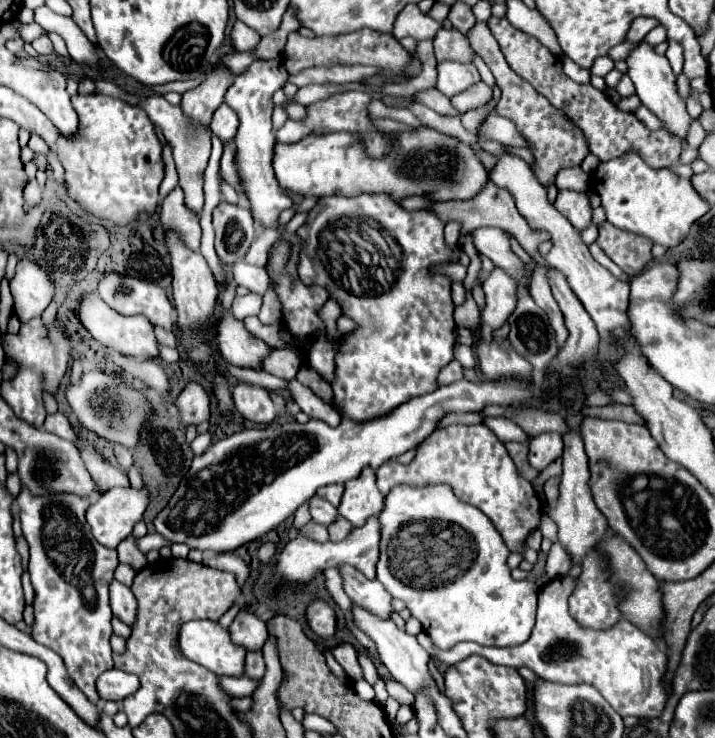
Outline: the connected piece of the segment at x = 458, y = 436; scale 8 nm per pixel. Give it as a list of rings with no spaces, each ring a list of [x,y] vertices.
[[[451,424],[443,430],[435,430],[417,450],[415,460],[409,466],[401,466],[391,460],[377,470],[377,486],[387,494],[397,484],[425,486],[445,482],[453,488],[457,498],[473,504],[489,516],[497,532],[503,536],[511,552],[521,552],[521,542],[537,528],[541,516],[541,500],[533,486],[517,474],[513,460],[495,434],[483,424],[465,426]]]

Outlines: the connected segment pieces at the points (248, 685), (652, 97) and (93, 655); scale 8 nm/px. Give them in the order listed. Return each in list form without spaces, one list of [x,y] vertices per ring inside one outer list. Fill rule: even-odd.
[[[239,676],[239,678],[219,678],[219,686],[229,696],[243,698],[243,696],[251,696],[253,690],[259,686],[259,682],[253,682],[253,680],[245,678],[245,676]]]
[[[639,42],[631,52],[629,56],[625,58],[629,70],[627,70],[627,76],[631,76],[635,88],[637,88],[637,96],[641,98],[641,102],[651,110],[655,112],[665,124],[663,128],[673,132],[675,136],[679,138],[685,138],[687,134],[687,128],[689,128],[689,114],[685,110],[685,102],[677,96],[677,88],[675,88],[675,74],[669,66],[669,60],[663,56],[663,54],[657,54],[655,48],[649,44],[649,42]]]
[[[27,488],[21,490],[17,496],[19,506],[19,518],[23,536],[29,542],[31,548],[31,560],[29,560],[29,574],[31,584],[35,588],[35,622],[31,626],[31,636],[35,642],[55,650],[71,676],[71,680],[77,684],[77,688],[89,698],[89,702],[97,704],[101,696],[97,696],[95,682],[105,672],[111,670],[113,664],[113,648],[111,648],[111,606],[109,606],[109,582],[113,580],[113,570],[119,564],[117,562],[117,550],[109,552],[105,546],[101,546],[85,520],[85,510],[89,506],[89,498],[79,498],[71,494],[57,494],[57,496],[31,496]]]

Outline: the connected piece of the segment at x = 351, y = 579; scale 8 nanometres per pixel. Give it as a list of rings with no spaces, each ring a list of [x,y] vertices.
[[[341,566],[343,588],[355,606],[365,606],[371,614],[379,618],[391,618],[395,612],[391,606],[391,594],[377,580],[367,580],[359,570],[351,566]]]

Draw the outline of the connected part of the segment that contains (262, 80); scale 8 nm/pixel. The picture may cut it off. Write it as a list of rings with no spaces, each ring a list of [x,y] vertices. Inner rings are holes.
[[[257,58],[245,72],[233,78],[233,84],[229,86],[225,94],[225,104],[229,104],[239,116],[239,130],[233,142],[237,148],[239,176],[241,176],[245,194],[249,198],[249,210],[253,214],[253,220],[265,228],[277,226],[279,212],[293,206],[293,200],[279,188],[271,168],[273,144],[275,144],[275,136],[271,132],[271,114],[273,114],[271,98],[273,98],[273,92],[283,88],[287,78],[289,74],[279,58],[271,58],[271,60]]]

